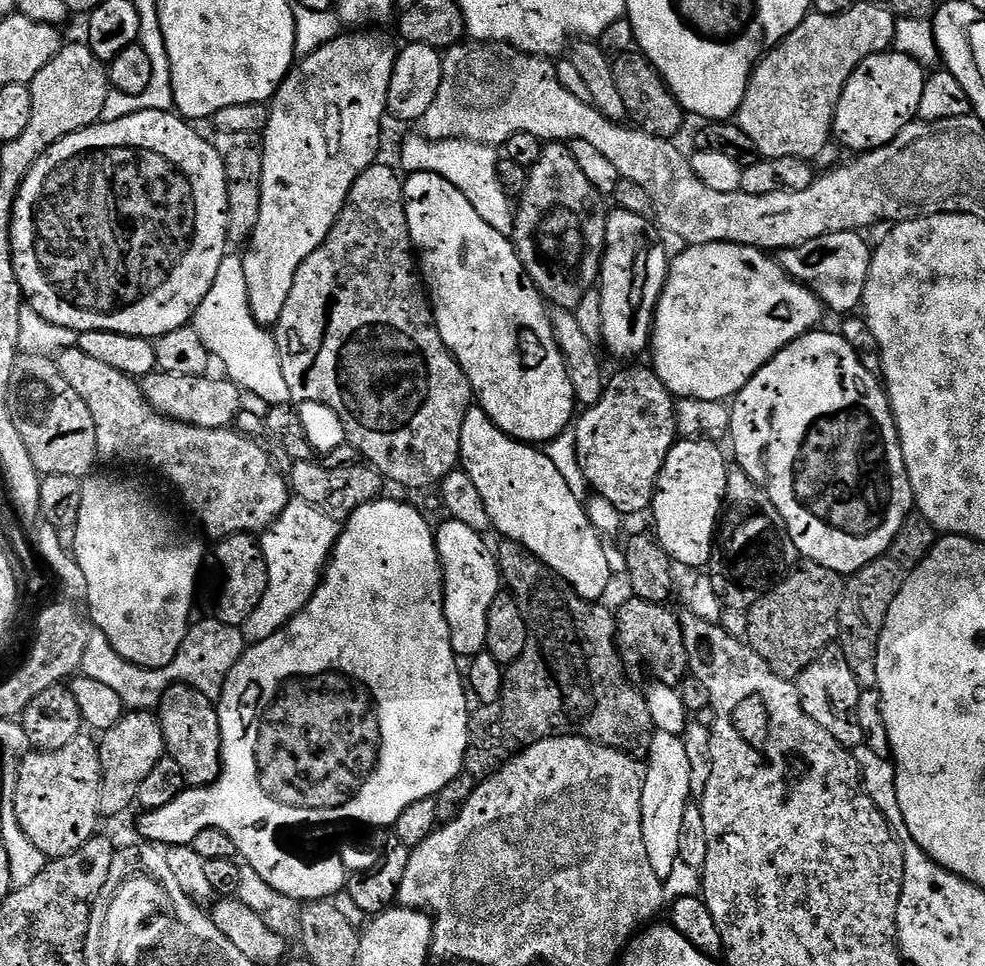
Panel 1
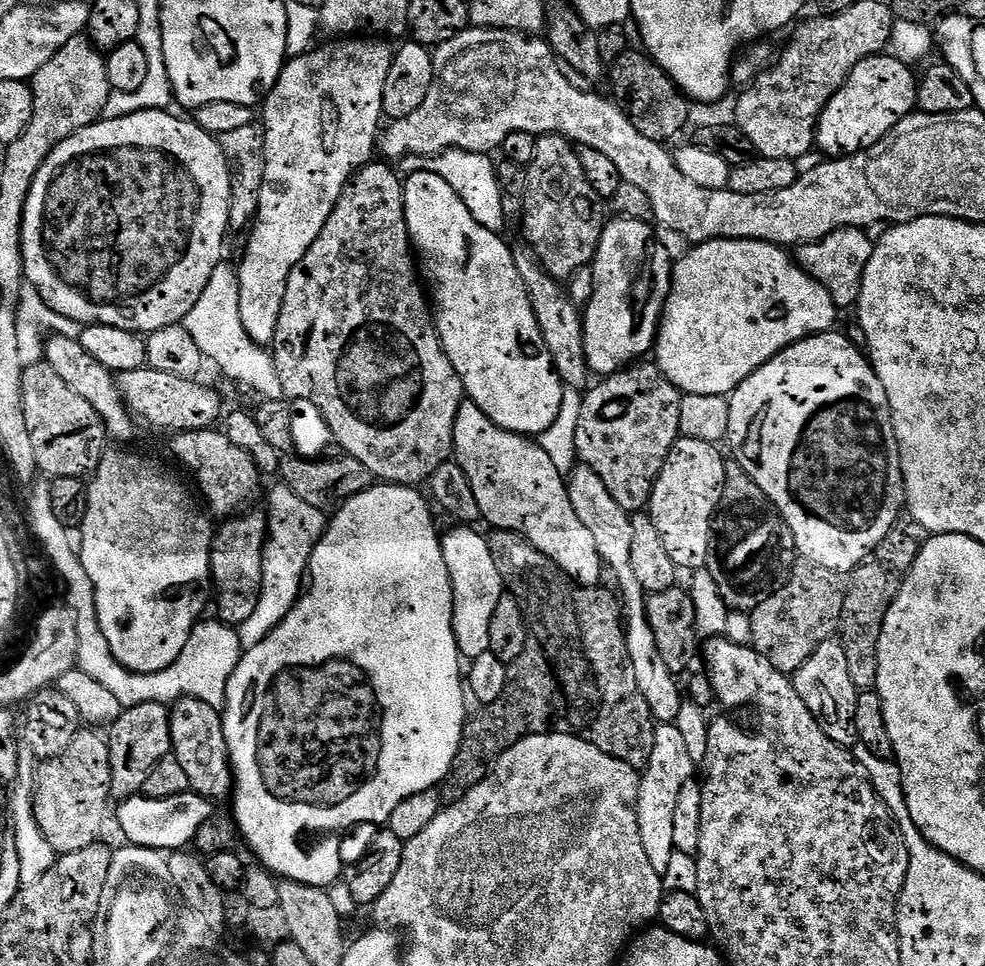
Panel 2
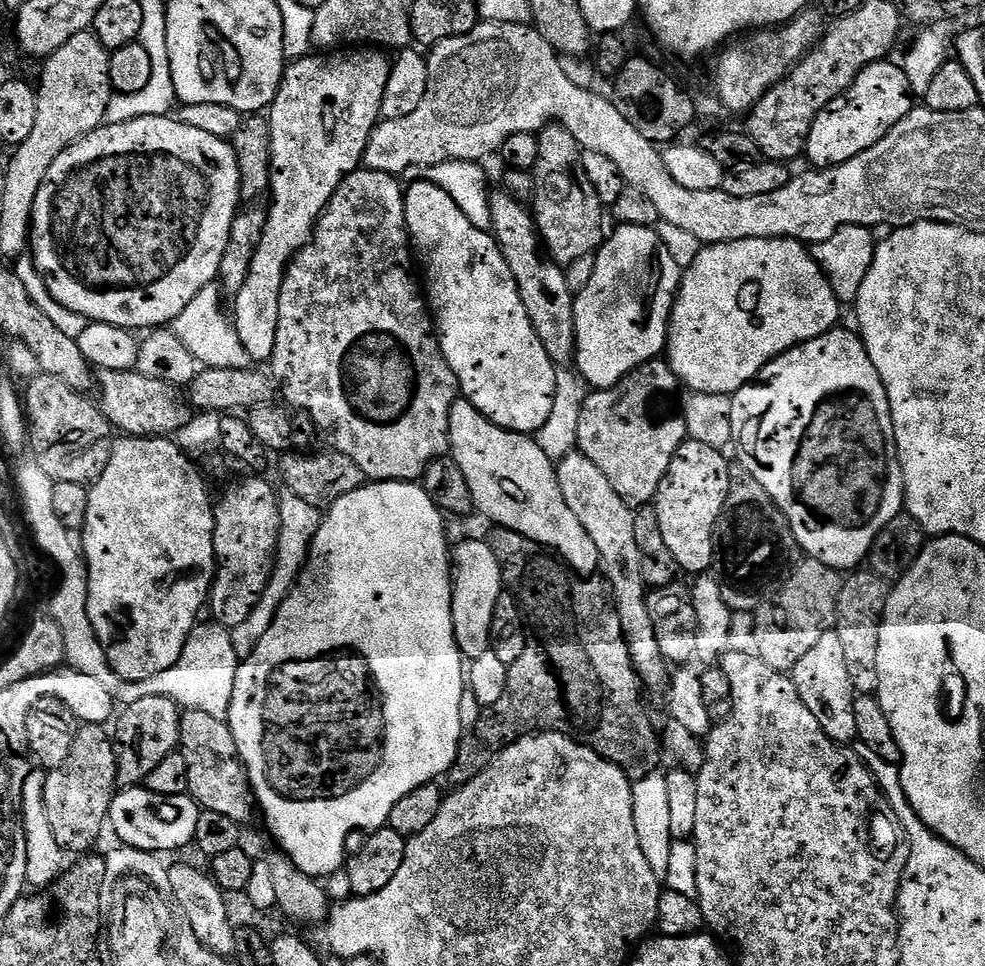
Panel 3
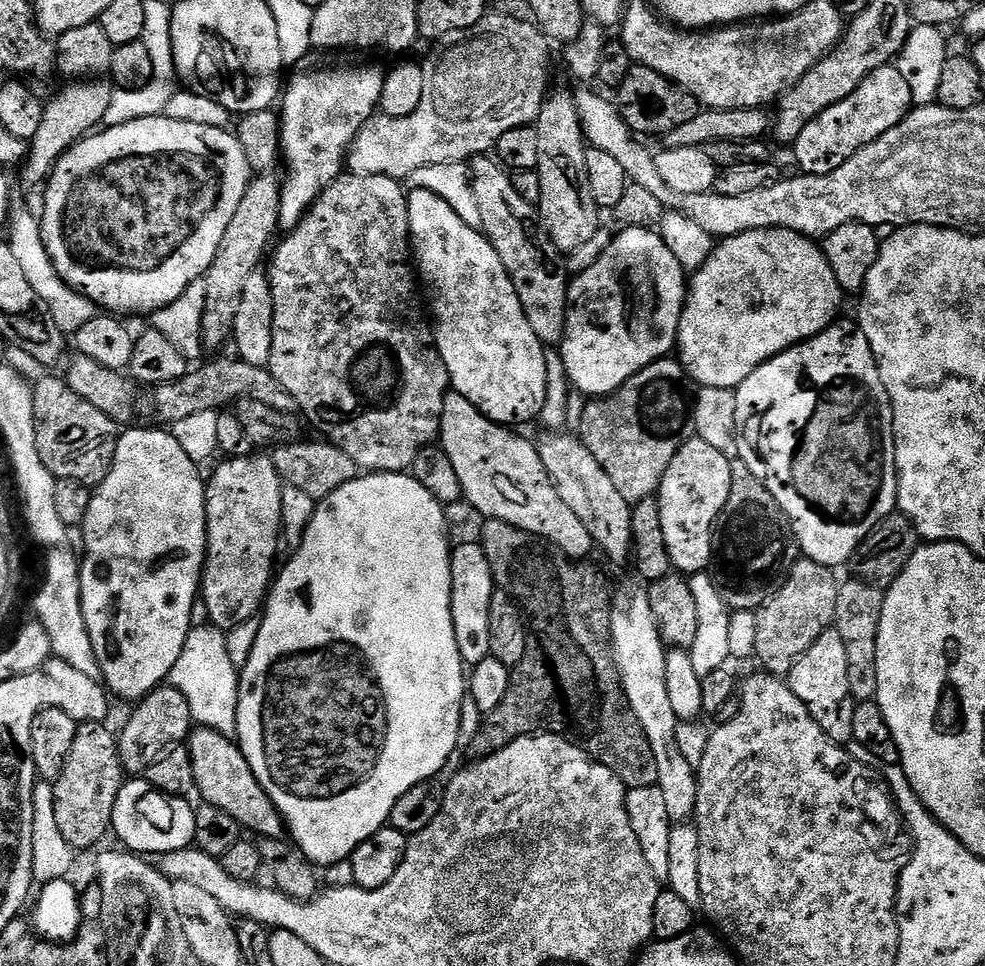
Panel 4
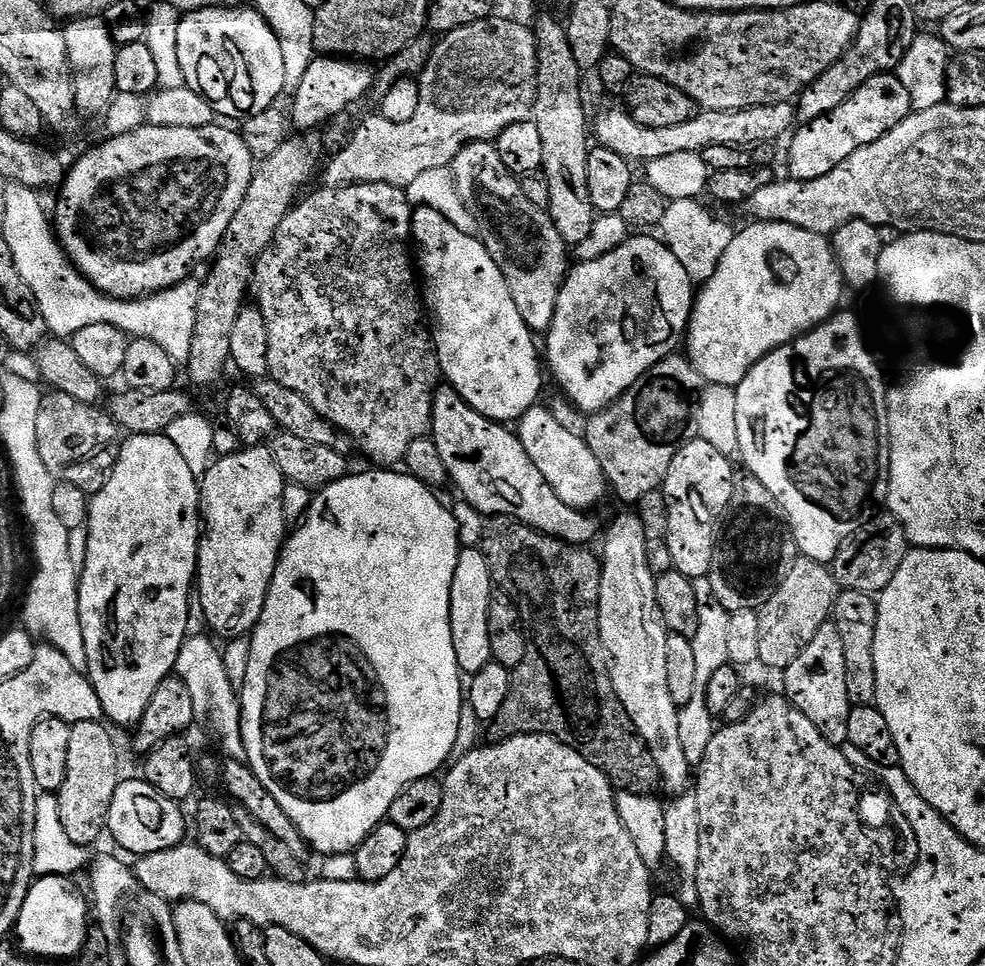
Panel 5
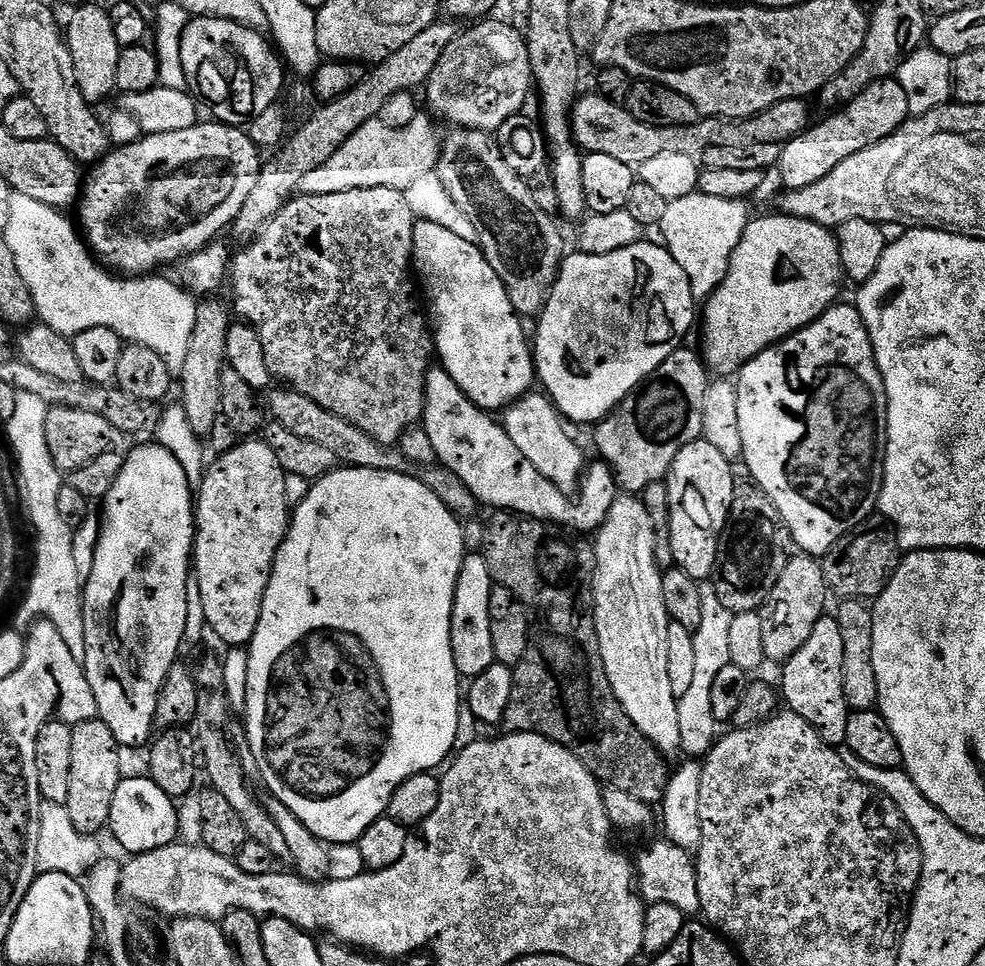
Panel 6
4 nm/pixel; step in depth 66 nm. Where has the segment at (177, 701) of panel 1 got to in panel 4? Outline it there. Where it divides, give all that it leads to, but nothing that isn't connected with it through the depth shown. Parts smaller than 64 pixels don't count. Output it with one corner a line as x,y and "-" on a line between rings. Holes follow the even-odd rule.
196,726
188,734
186,747
190,762
194,762
196,792
203,803
216,806
218,810
230,814
230,818
234,818
234,822
238,822
241,829
248,831
249,828
253,837
265,840
285,839
284,817
274,806
266,790
262,790
258,778
254,778
250,762
246,762
244,752
233,737
218,734
218,730

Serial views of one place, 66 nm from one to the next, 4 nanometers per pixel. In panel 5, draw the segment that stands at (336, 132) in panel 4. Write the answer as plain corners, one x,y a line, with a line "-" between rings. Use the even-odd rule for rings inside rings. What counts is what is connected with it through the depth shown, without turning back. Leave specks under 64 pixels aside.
321,55
313,59
305,74
302,75
301,85
291,97
290,120
300,130
316,130
327,120
340,116
351,104
359,102
363,96
367,97
372,90
374,72
367,63
356,58
337,58

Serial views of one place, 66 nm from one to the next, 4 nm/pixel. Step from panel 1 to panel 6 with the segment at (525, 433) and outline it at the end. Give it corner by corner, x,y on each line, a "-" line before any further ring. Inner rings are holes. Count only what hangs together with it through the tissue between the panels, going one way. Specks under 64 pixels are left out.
416,220
412,267
422,285
423,295
425,292
436,307
434,352
439,363
448,371
450,378
458,382
466,398
470,398
478,407
492,414
495,413
495,408
503,410
521,396
533,391
534,381
537,379
536,361
529,333
528,336
524,333
525,321
514,310
506,294
506,286
502,286
502,278
494,274
494,266
486,262
479,244
465,236
457,230
446,230
446,226
438,226
438,222

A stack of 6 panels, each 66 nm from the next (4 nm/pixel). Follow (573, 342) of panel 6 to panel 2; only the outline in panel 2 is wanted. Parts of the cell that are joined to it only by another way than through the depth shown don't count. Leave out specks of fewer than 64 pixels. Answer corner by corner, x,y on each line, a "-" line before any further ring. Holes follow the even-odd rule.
623,218
609,219
604,225
604,233
596,251
596,258
590,267
594,274
594,294
583,309
584,345
588,359
589,373
597,377
613,376
621,368
627,368
653,351
656,333
660,331
660,318
664,314
664,304
672,289
674,262
658,242
651,223

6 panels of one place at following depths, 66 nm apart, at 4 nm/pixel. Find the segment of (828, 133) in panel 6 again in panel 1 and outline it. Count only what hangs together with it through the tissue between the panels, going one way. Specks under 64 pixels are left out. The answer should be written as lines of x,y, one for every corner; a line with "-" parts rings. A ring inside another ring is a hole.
895,50
879,52
863,60
854,74
850,74
842,98
838,98
832,119
835,139
840,139
841,146
849,148
852,154
863,154
898,138
900,131
920,115
918,102
922,102
925,75
924,66

